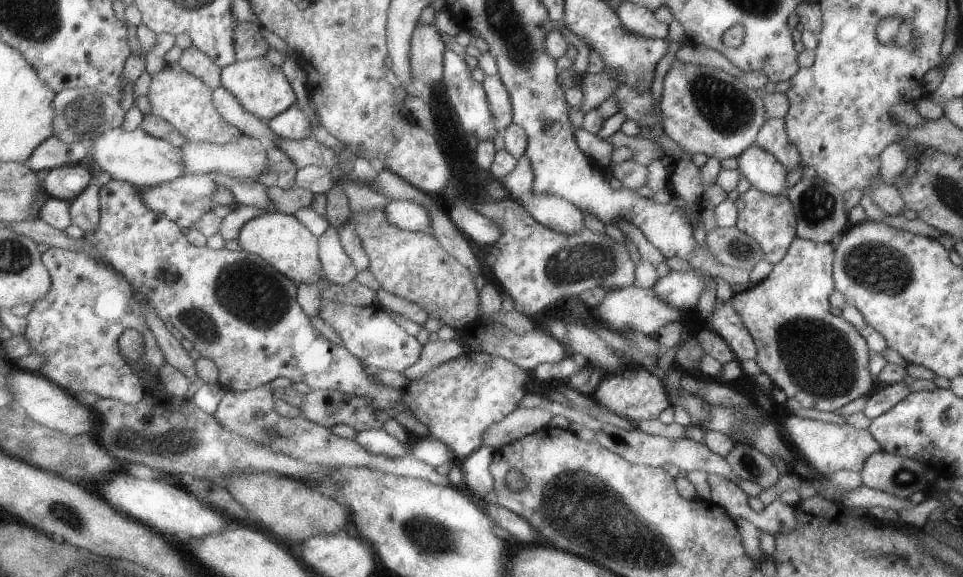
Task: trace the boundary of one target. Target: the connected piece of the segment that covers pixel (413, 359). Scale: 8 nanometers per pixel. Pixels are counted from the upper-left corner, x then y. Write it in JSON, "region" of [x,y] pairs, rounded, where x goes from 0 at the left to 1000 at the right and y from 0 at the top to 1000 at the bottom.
{"region":[[[335,522],[332,544],[357,586],[359,601],[381,636],[404,640],[417,646],[433,631],[440,608],[440,596],[412,562],[394,527],[380,532],[348,527]]]}

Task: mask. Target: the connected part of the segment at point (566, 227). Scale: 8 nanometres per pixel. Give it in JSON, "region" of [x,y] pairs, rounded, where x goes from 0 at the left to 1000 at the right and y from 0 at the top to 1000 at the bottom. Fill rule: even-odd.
{"region":[[[551,333],[539,343],[539,350],[566,395],[588,407],[594,407],[607,397],[606,364],[586,343]]]}

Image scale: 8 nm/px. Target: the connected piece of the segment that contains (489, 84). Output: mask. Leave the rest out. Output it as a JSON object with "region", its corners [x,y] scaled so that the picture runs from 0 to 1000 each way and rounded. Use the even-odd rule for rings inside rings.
{"region":[[[518,130],[505,132],[502,149],[515,211],[515,225],[524,227],[534,213],[534,180],[529,154]]]}

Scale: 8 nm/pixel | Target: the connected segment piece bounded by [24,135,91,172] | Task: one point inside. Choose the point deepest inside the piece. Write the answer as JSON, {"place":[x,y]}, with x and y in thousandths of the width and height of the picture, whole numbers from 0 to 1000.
{"place":[57,263]}

